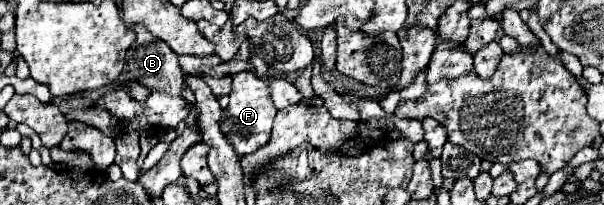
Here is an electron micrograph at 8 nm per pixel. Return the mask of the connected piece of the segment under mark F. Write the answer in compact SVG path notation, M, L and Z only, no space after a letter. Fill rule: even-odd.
M240 72L232 80L230 104L222 112L222 132L230 138L232 146L236 148L240 156L252 154L270 140L272 122L274 122L276 112L278 110L274 108L270 92L268 92L268 80L258 78L254 72Z

